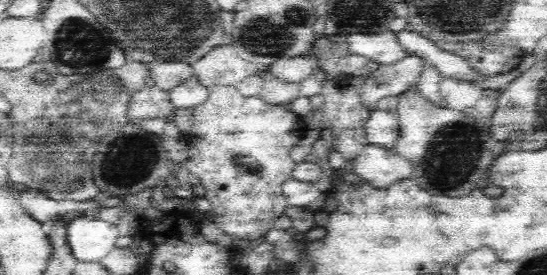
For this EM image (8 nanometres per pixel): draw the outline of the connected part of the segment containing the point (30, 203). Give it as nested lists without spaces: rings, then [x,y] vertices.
[[[29,189],[19,194],[19,203],[35,221],[40,224],[45,221],[57,220],[59,216],[75,210],[76,201],[72,199],[51,199],[49,196]]]

